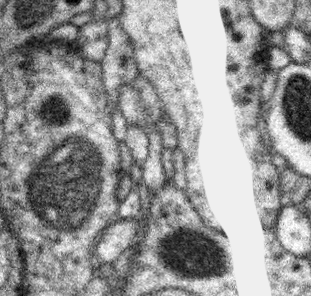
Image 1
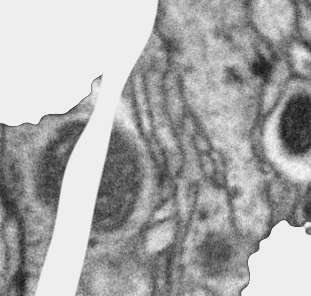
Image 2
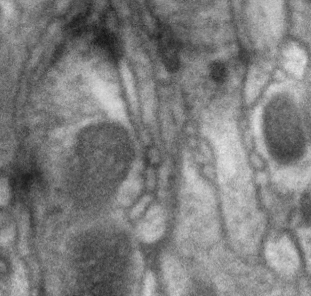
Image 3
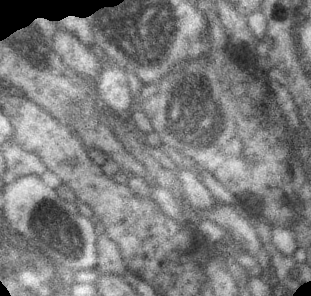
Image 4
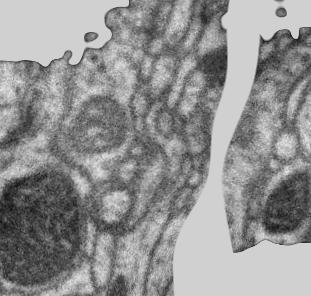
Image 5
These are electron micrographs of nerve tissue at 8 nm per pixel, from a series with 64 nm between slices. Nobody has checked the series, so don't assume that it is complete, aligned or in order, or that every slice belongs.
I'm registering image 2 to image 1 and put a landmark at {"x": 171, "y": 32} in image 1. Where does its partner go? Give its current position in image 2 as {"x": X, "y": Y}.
{"x": 207, "y": 34}

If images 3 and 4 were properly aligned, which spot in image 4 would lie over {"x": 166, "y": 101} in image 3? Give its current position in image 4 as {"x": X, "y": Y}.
{"x": 173, "y": 193}

